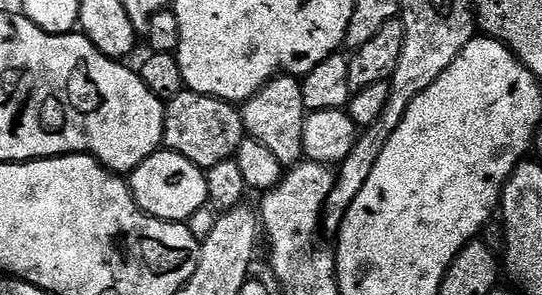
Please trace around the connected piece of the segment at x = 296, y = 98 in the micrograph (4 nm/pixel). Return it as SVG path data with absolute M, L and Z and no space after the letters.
M279 75L278 78L270 80L258 88L253 96L246 99L241 104L240 112L242 114L242 130L249 138L260 141L264 149L272 149L276 157L284 165L294 165L303 158L302 154L302 125L308 114L304 101L302 100L302 85L295 76Z

